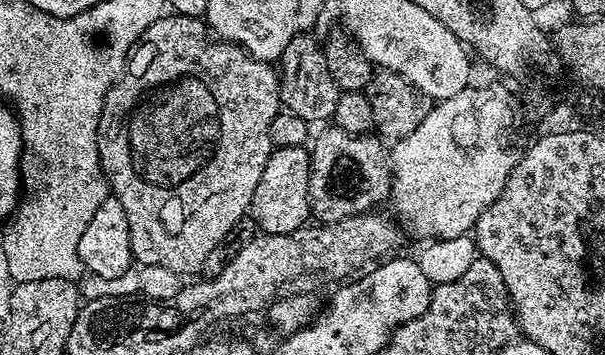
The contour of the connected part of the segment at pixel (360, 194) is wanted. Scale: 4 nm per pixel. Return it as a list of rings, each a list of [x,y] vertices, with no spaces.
[[[330,126],[330,129],[313,139],[312,145],[309,176],[310,202],[311,211],[316,218],[317,216],[320,218],[319,221],[337,223],[347,216],[357,216],[361,212],[371,211],[378,206],[378,203],[389,197],[393,172],[390,168],[389,151],[379,137],[372,134],[365,136],[348,134],[337,126]]]

